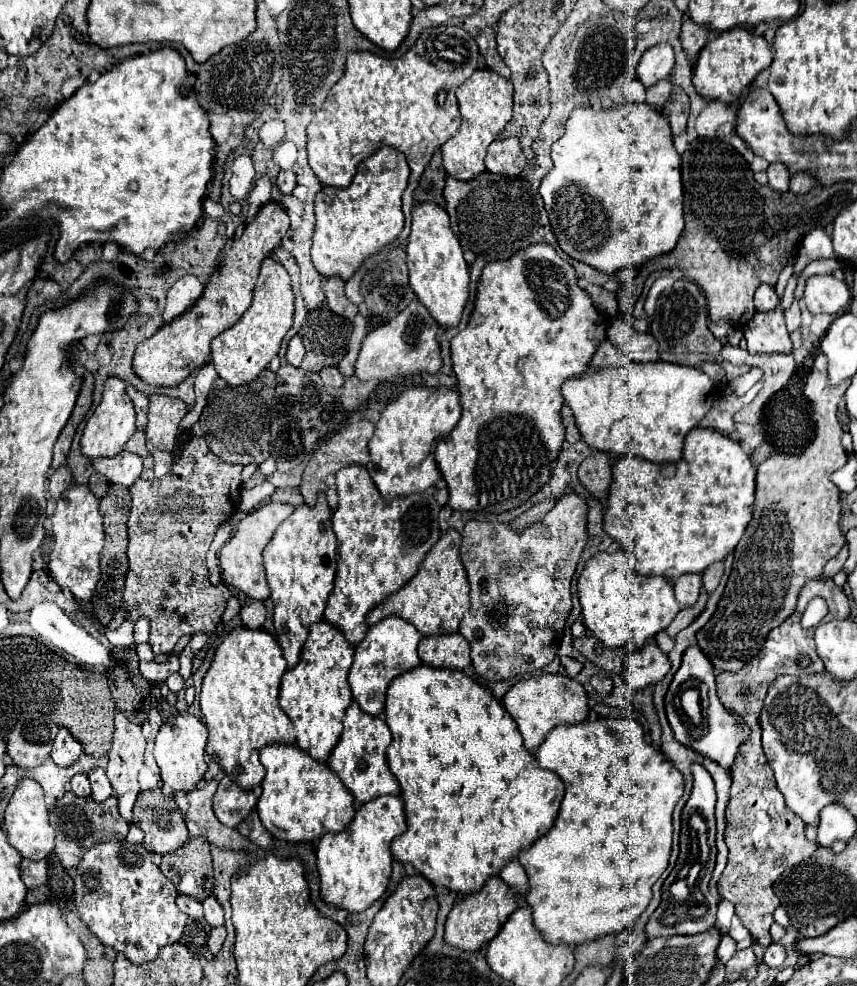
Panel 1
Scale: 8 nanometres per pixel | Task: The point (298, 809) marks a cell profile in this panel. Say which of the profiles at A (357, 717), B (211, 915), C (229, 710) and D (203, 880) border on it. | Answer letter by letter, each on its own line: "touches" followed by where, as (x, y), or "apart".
A: touches (342, 782)
B: apart
C: touches (262, 748)
D: apart

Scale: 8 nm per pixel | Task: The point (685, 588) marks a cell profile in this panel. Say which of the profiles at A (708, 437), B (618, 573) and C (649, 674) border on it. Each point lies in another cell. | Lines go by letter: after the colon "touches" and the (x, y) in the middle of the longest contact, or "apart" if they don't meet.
A: touches (687, 572)
B: touches (675, 595)
C: apart

